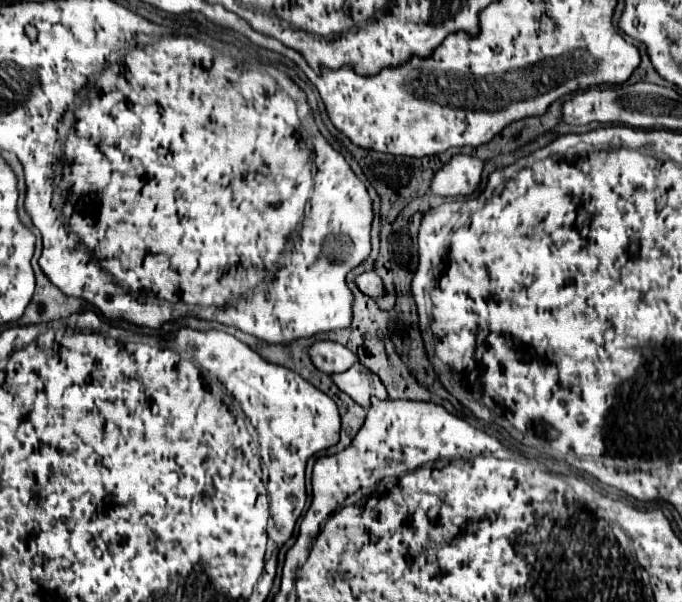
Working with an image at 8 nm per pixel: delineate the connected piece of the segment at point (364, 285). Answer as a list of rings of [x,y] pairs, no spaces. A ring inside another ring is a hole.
[[[375,271],[359,275],[359,277],[355,279],[355,283],[357,283],[357,287],[359,287],[365,295],[369,295],[369,297],[373,297],[373,299],[381,299],[381,297],[385,295],[383,281],[381,281],[381,277],[379,277]]]

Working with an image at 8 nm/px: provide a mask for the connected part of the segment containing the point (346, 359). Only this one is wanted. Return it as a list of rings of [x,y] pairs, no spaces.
[[[317,341],[309,353],[311,353],[315,367],[319,367],[325,373],[347,371],[349,367],[353,367],[359,361],[353,351],[349,351],[347,347],[343,347],[339,343],[333,343],[333,341]]]

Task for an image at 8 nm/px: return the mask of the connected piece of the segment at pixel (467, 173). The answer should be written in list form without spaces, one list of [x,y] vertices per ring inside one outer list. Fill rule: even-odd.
[[[455,155],[431,181],[431,191],[443,197],[471,195],[481,183],[483,161],[469,155]]]

